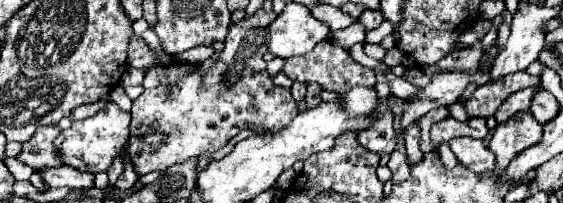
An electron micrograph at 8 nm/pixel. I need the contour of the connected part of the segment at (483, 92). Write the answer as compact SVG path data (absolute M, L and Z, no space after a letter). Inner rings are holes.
M518 71L514 75L508 75L506 79L500 79L498 83L486 83L480 85L468 101L464 101L466 111L470 117L494 117L498 107L504 103L508 95L514 91L520 91L524 87L540 87L542 79L536 75L528 75L526 71Z

